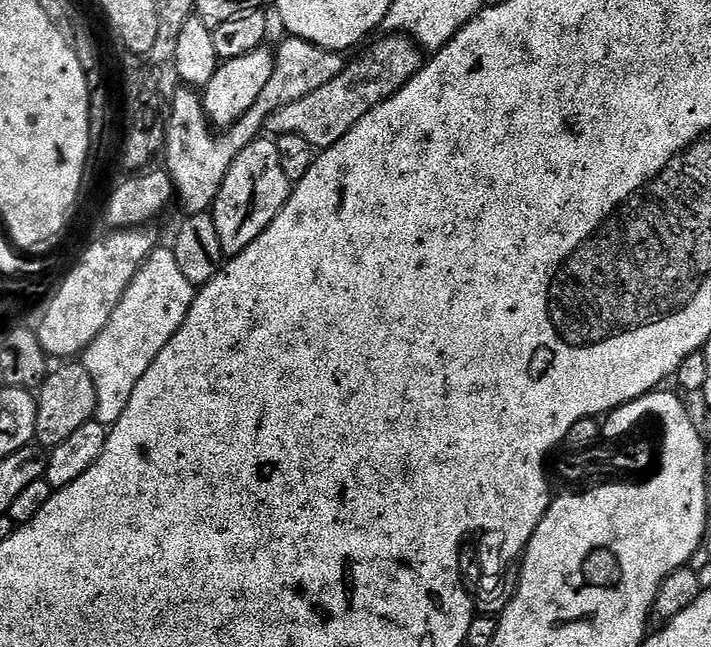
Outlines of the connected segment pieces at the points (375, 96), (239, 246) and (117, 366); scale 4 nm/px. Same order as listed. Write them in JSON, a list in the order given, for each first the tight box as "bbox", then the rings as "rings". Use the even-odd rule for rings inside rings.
[{"bbox":[267,34,426,150],"rings":[[[384,34],[381,37],[369,52],[362,53],[357,60],[349,59],[338,78],[306,94],[306,98],[278,109],[268,119],[267,131],[272,131],[273,137],[298,134],[317,150],[338,143],[359,120],[366,118],[366,114],[406,86],[406,82],[410,82],[410,78],[414,78],[414,74],[418,74],[426,63],[425,53],[412,37],[403,34]]]},{"bbox":[210,139,290,257],"rings":[[[271,139],[256,140],[230,166],[216,203],[210,209],[218,238],[222,242],[225,257],[238,255],[250,246],[274,222],[290,195],[290,182],[282,174],[282,162],[278,162],[278,150]]]},{"bbox":[82,246,197,426],"rings":[[[157,246],[144,259],[144,265],[134,274],[130,286],[126,286],[122,302],[118,302],[114,314],[110,314],[110,322],[106,322],[102,334],[98,334],[82,353],[83,366],[94,381],[94,394],[98,394],[94,419],[99,424],[111,426],[122,418],[122,410],[126,410],[134,386],[142,382],[142,374],[150,370],[150,362],[162,354],[166,342],[170,342],[170,338],[178,334],[182,322],[186,322],[197,291],[197,285],[182,274],[171,247]]]}]

